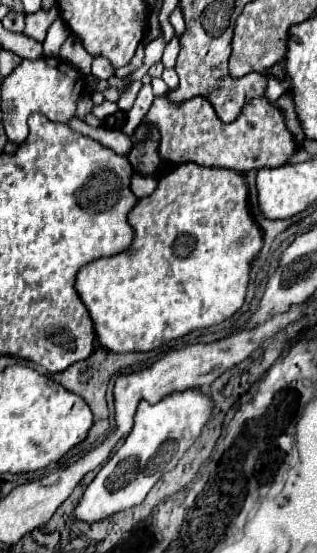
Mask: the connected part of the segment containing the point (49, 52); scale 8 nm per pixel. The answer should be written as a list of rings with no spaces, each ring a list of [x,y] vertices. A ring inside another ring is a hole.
[[[56,18],[54,24],[48,28],[48,34],[42,42],[42,48],[44,48],[44,56],[58,56],[58,50],[62,46],[62,42],[70,36],[70,30],[68,30],[68,24],[62,22],[62,18]]]

